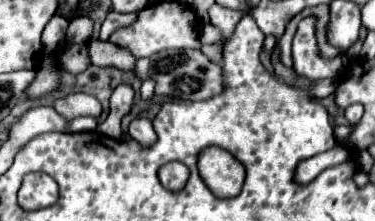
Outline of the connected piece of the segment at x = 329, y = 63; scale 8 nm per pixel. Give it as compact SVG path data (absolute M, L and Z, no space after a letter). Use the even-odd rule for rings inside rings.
M304 18L294 34L294 70L310 80L338 78L346 66L346 56L338 54L334 58L322 58L316 42L316 18Z

